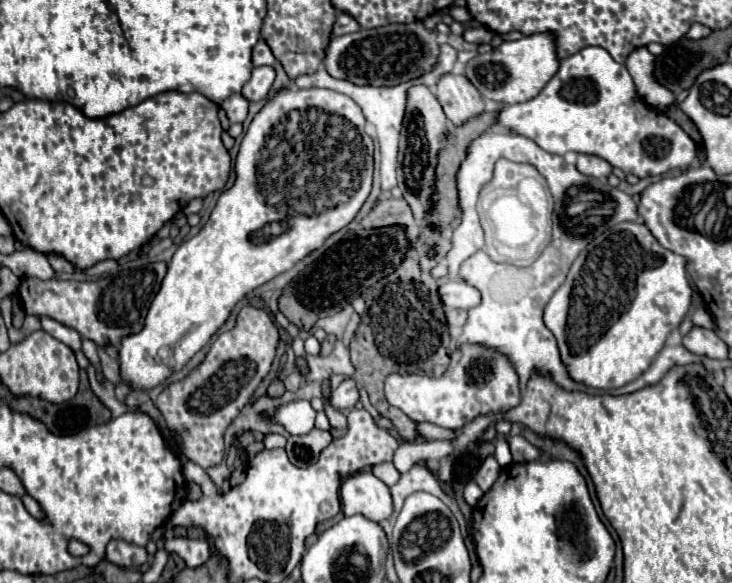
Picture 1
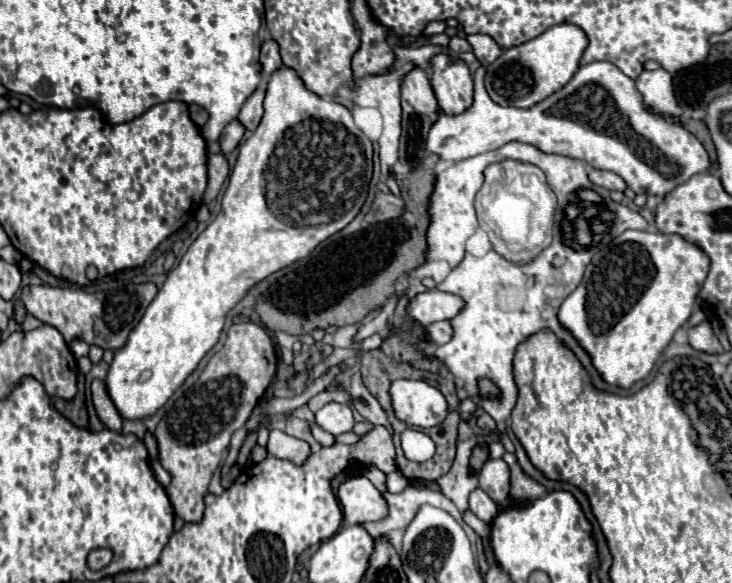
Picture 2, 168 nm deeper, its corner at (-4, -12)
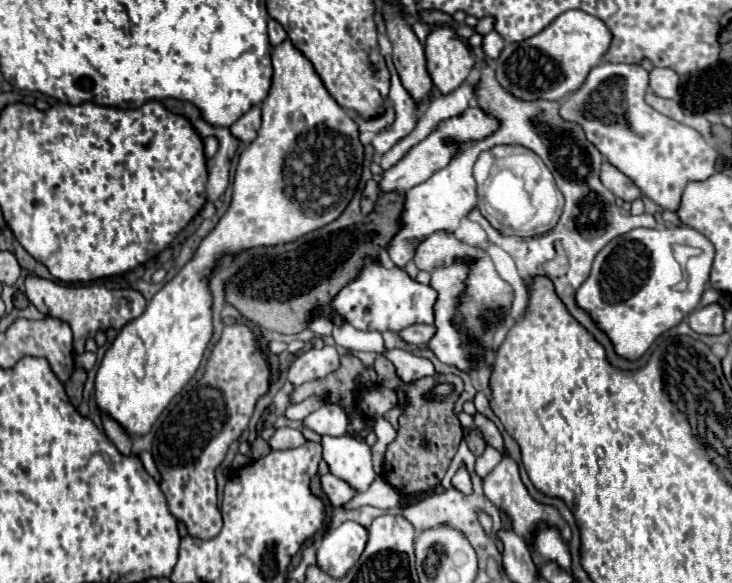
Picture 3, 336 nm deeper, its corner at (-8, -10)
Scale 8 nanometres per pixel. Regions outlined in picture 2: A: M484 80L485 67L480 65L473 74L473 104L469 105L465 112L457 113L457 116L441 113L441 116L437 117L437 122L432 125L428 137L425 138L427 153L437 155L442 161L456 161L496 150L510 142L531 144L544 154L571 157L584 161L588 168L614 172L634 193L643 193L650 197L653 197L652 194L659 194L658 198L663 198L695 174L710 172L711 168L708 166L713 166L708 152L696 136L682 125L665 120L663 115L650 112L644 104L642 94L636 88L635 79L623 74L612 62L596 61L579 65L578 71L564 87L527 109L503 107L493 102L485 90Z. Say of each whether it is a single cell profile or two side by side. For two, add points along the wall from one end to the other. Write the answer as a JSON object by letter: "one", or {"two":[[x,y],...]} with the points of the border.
{"A":"one"}

